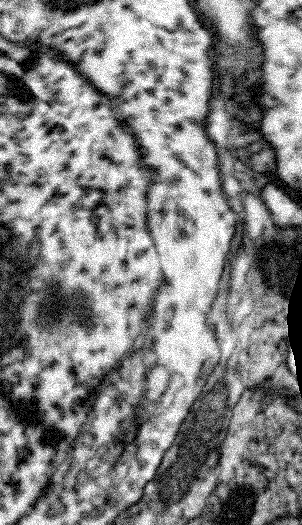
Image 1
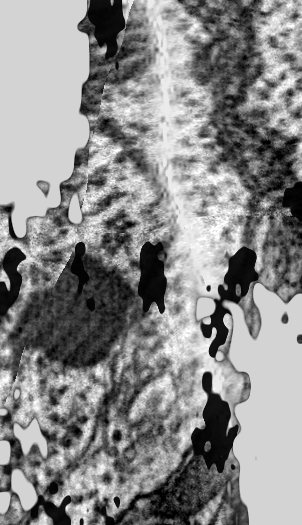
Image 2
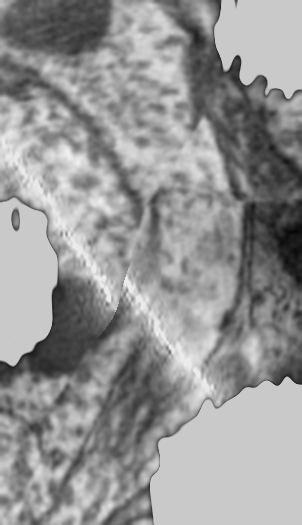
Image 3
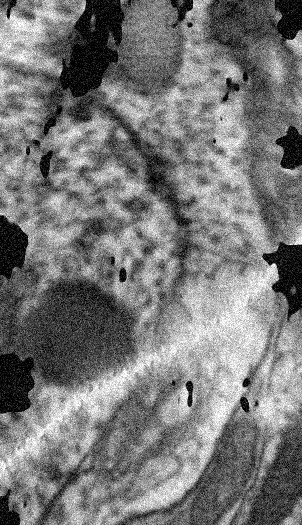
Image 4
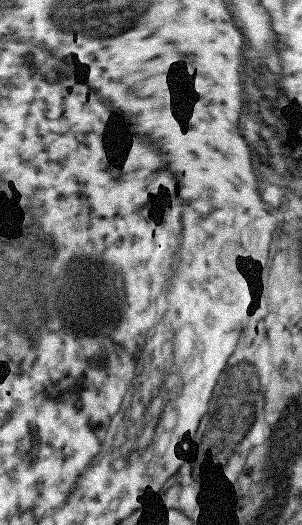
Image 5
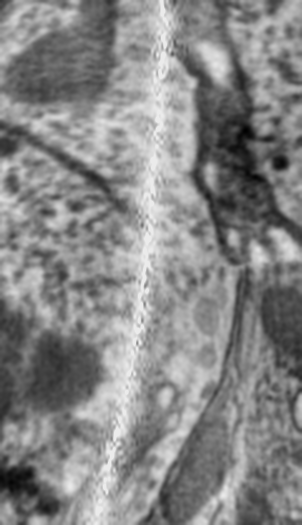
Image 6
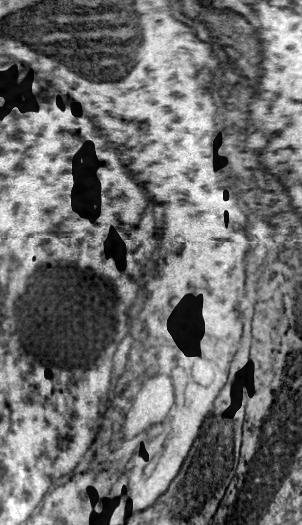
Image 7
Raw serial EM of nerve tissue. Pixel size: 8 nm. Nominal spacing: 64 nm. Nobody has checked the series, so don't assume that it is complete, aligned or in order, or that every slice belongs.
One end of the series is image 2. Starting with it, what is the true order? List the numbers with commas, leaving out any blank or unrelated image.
2, 7, 4, 3, 5, 6, 1

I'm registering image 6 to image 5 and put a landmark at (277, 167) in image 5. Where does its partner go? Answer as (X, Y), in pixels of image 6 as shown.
(236, 207)

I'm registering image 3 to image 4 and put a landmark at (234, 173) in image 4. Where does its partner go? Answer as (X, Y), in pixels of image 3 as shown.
(177, 129)

